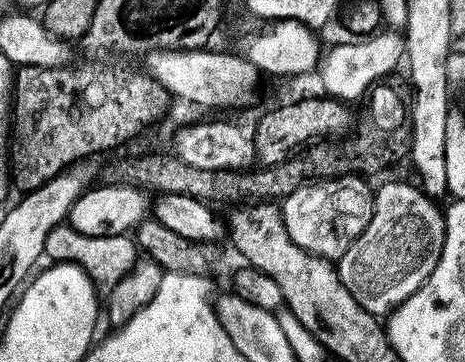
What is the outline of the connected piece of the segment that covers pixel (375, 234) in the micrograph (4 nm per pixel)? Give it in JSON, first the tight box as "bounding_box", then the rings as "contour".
{"bounding_box":[337,182,449,316],"contour":[[[387,182],[380,190],[374,191],[375,203],[369,224],[365,224],[365,232],[345,248],[345,252],[337,259],[337,269],[341,276],[341,284],[349,288],[349,296],[361,304],[369,313],[376,316],[390,315],[392,309],[399,306],[433,272],[437,260],[443,251],[443,241],[449,229],[449,222],[443,219],[443,214],[438,210],[436,203],[423,193],[418,185],[410,186],[407,182]]]}

